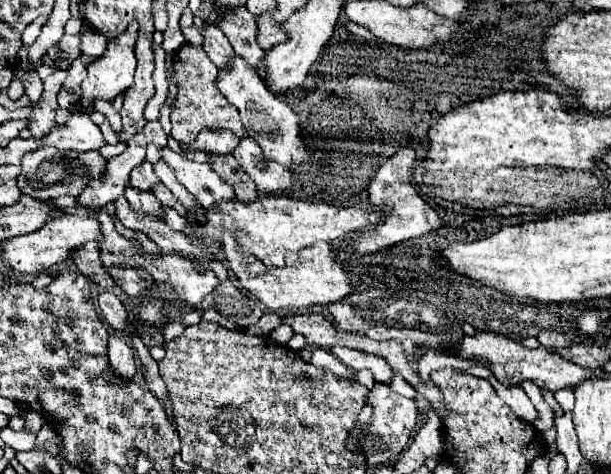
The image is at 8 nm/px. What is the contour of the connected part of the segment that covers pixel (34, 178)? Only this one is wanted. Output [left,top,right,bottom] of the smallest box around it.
[16,148,106,200]

